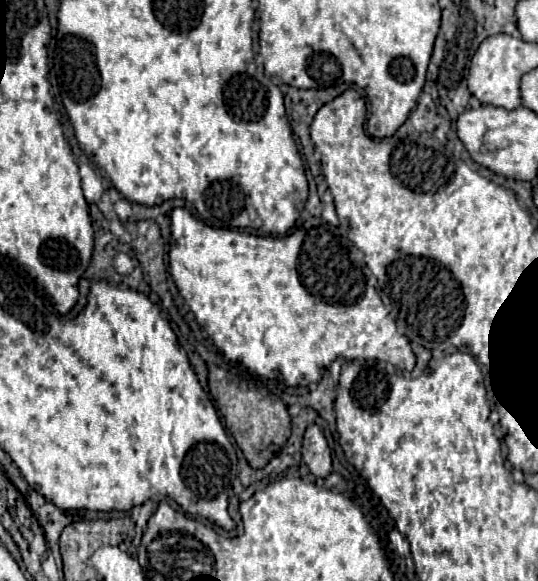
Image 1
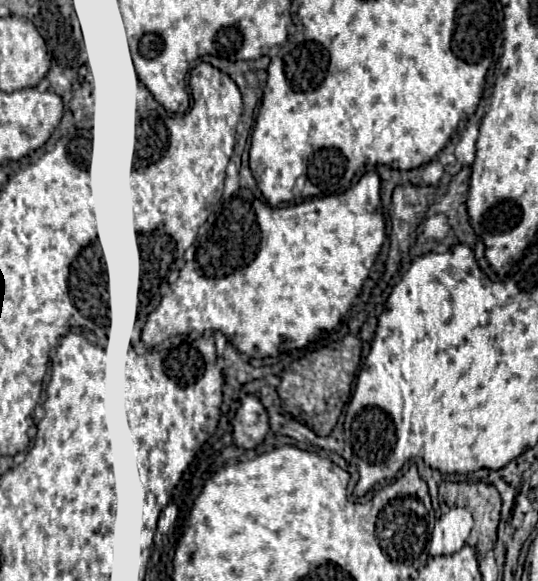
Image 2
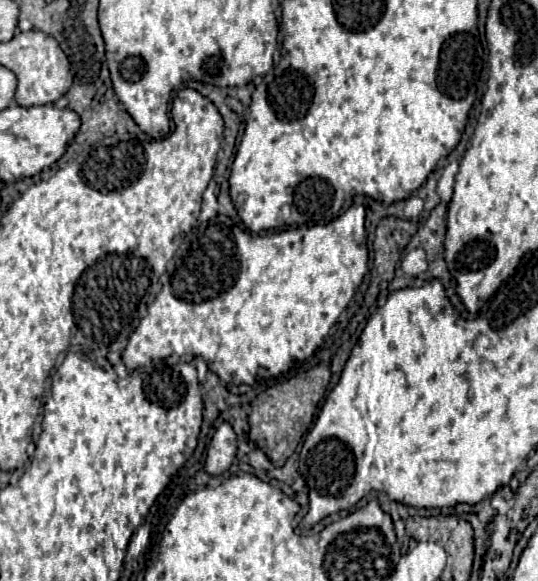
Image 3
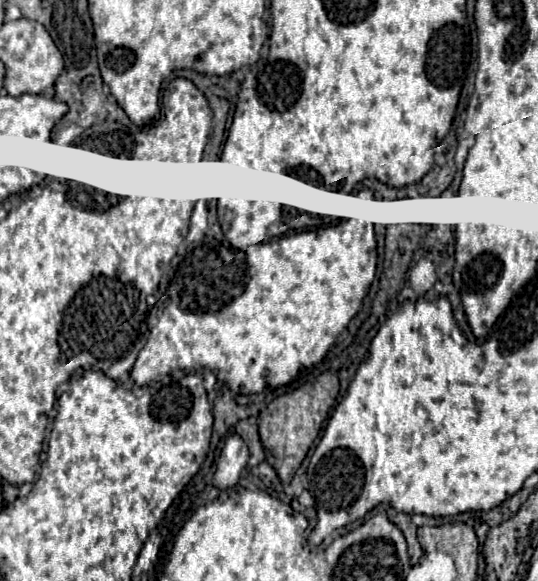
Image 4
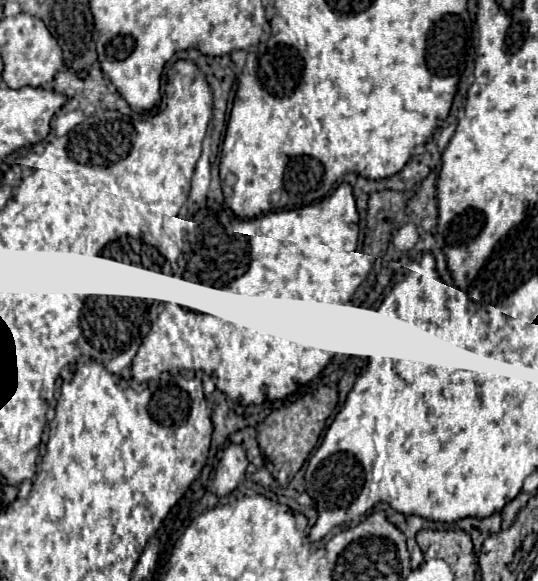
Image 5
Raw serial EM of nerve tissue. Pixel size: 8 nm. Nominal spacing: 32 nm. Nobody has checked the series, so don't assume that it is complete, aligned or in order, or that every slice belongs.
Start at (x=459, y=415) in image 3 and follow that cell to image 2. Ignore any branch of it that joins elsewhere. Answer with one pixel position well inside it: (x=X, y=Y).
(x=468, y=374)

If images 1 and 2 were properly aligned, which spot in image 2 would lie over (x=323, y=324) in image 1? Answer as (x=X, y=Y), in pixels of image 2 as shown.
(x=235, y=297)

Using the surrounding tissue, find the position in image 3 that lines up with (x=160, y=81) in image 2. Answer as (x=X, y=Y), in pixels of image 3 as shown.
(x=141, y=105)

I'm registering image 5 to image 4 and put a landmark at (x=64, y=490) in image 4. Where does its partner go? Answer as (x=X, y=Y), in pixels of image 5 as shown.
(x=64, y=491)

